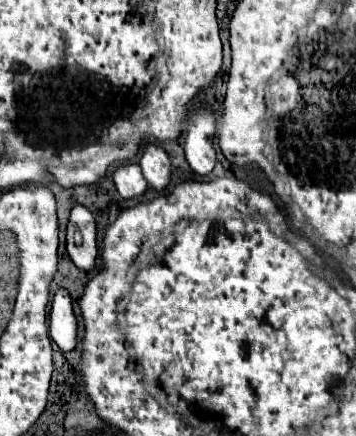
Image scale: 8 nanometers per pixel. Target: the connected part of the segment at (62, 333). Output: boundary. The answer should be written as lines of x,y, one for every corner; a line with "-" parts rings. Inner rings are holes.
59,288
51,306
51,338
63,352
71,352
77,346
77,316
73,314
73,302
65,288

